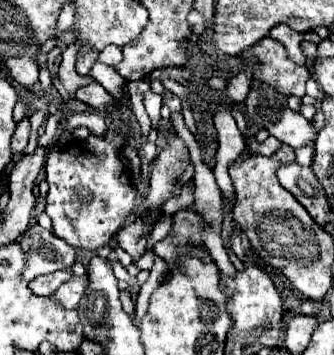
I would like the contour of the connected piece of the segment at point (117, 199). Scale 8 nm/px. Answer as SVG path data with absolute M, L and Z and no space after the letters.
M107 132L105 138L89 136L83 142L75 142L79 150L71 150L71 142L65 150L51 148L47 154L45 170L49 182L49 194L45 212L53 222L53 234L63 238L73 248L97 250L105 246L125 224L135 204L135 186L129 172L121 164L119 148L127 142L129 134Z

